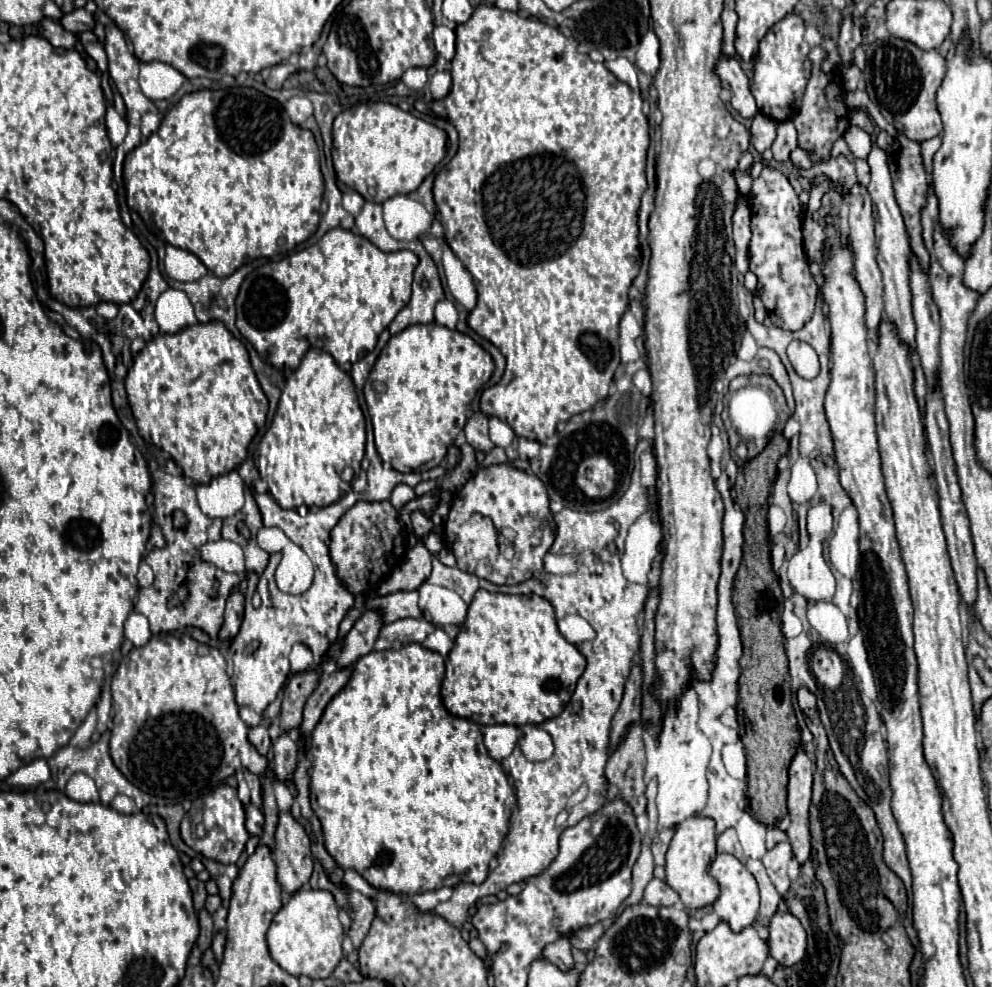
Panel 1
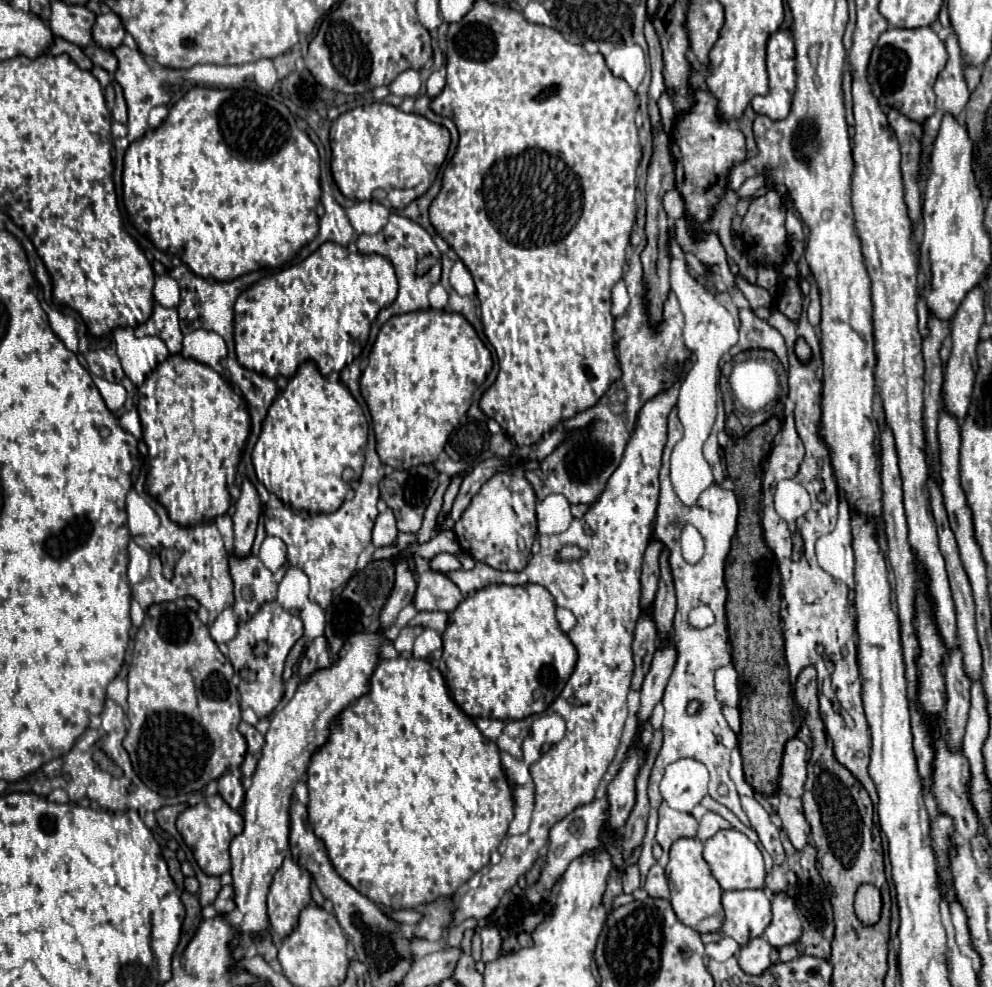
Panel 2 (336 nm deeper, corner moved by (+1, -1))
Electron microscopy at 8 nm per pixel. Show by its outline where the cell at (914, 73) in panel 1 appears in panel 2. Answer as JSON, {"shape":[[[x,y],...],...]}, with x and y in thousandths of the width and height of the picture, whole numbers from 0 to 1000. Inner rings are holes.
{"shape":[[[897,27],[885,40],[879,50],[879,58],[875,64],[875,84],[885,100],[885,104],[897,110],[903,110],[917,119],[919,123],[931,125],[938,117],[942,117],[942,84],[956,62],[956,52],[946,35],[938,27],[929,29],[903,29]]]}

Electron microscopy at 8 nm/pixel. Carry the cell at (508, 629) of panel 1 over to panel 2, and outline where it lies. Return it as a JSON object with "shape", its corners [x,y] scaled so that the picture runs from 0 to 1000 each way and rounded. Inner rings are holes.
{"shape":[[[530,591],[522,595],[514,593],[490,593],[468,607],[452,625],[452,635],[446,641],[450,670],[450,692],[458,704],[458,710],[472,726],[488,728],[528,728],[550,720],[556,710],[569,698],[569,690],[581,676],[581,656],[573,649],[573,643],[565,637],[560,625],[560,611],[554,599],[546,593]]]}

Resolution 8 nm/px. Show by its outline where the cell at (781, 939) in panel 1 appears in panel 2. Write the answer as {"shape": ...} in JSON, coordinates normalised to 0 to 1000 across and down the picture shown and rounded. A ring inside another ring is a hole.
{"shape":[[[782,905],[778,913],[778,935],[770,943],[778,959],[790,959],[806,951],[808,937],[800,919],[800,913],[792,905]]]}

